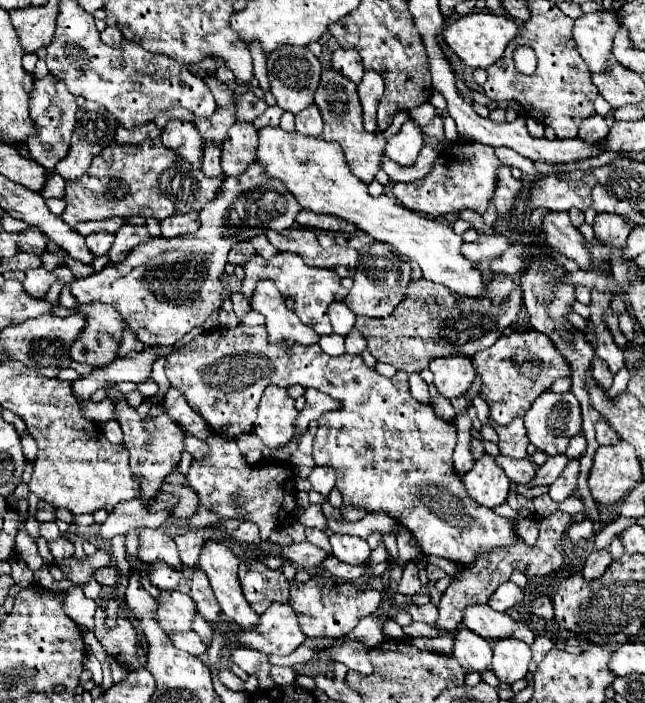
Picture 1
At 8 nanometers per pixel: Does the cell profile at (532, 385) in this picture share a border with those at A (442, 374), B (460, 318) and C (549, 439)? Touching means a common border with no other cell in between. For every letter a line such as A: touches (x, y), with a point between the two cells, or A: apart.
A: touches (473, 365)
B: touches (487, 347)
C: touches (533, 401)

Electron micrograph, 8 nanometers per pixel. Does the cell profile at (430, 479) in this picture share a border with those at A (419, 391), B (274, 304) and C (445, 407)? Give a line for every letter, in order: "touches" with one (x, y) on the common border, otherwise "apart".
A: touches (412, 394)
B: touches (284, 342)
C: touches (438, 415)

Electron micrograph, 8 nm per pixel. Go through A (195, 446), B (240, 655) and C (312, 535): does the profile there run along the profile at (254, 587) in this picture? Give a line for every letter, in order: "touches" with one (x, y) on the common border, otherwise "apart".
A: apart
B: apart
C: apart

